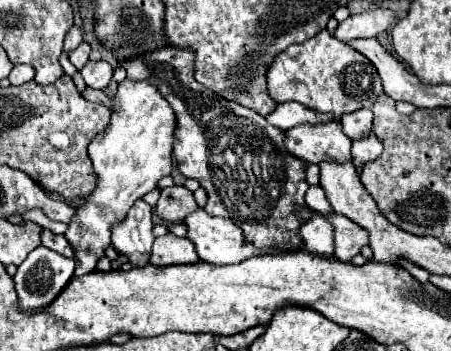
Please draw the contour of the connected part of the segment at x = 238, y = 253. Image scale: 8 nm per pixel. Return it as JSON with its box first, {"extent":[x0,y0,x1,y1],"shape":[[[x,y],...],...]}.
{"extent":[185,209,303,265],"shape":[[[203,209],[193,211],[193,215],[185,217],[185,225],[189,229],[189,239],[195,243],[195,249],[199,253],[199,259],[205,263],[213,263],[213,265],[227,265],[227,263],[241,263],[249,257],[257,257],[257,255],[283,255],[283,253],[295,253],[295,251],[303,251],[303,245],[299,249],[281,249],[281,247],[255,247],[251,241],[245,239],[243,231],[239,225],[235,225],[231,219],[225,217],[209,217]]]}

